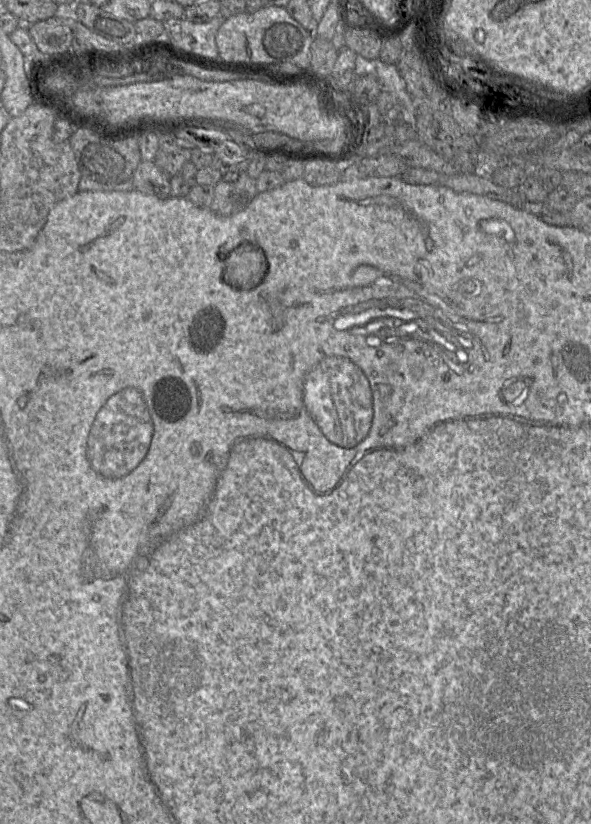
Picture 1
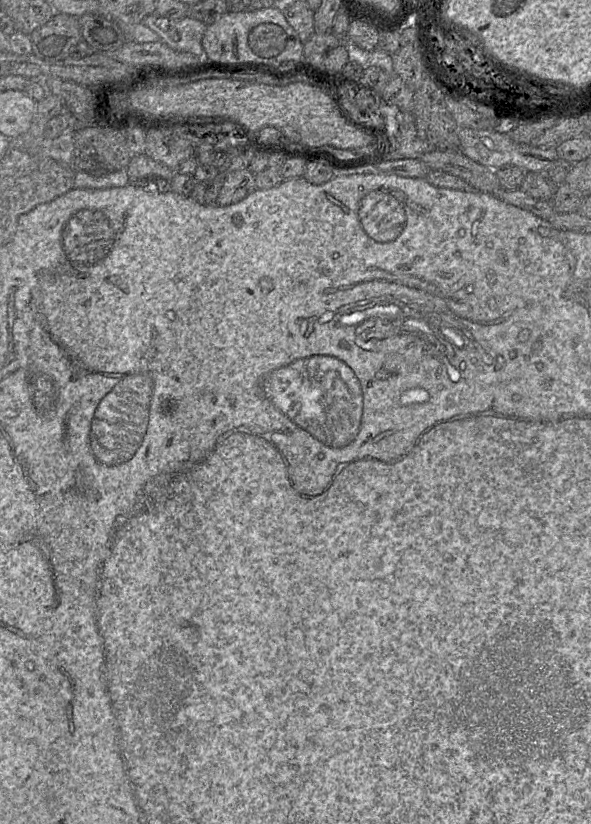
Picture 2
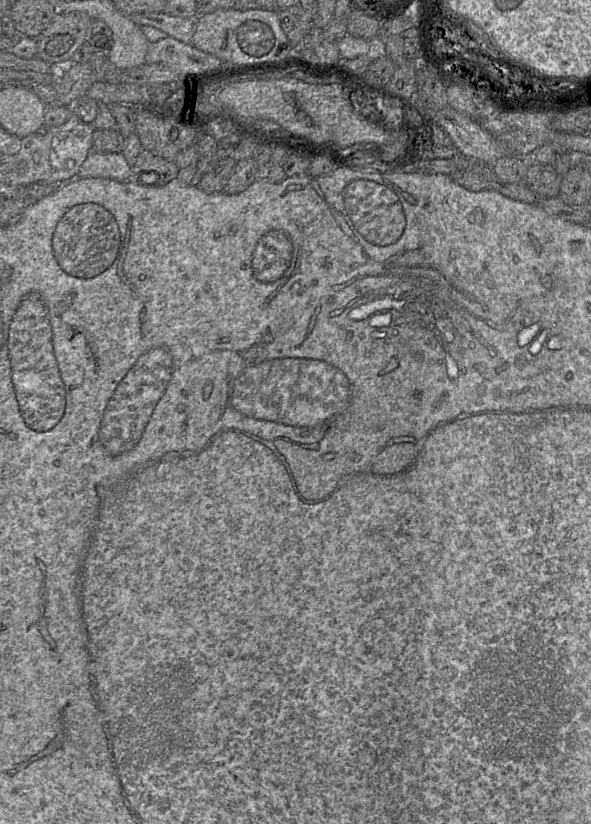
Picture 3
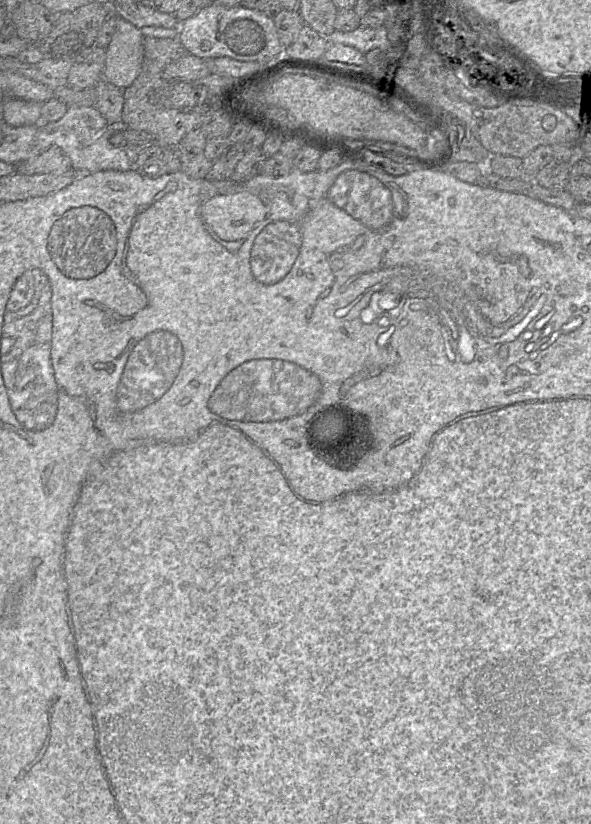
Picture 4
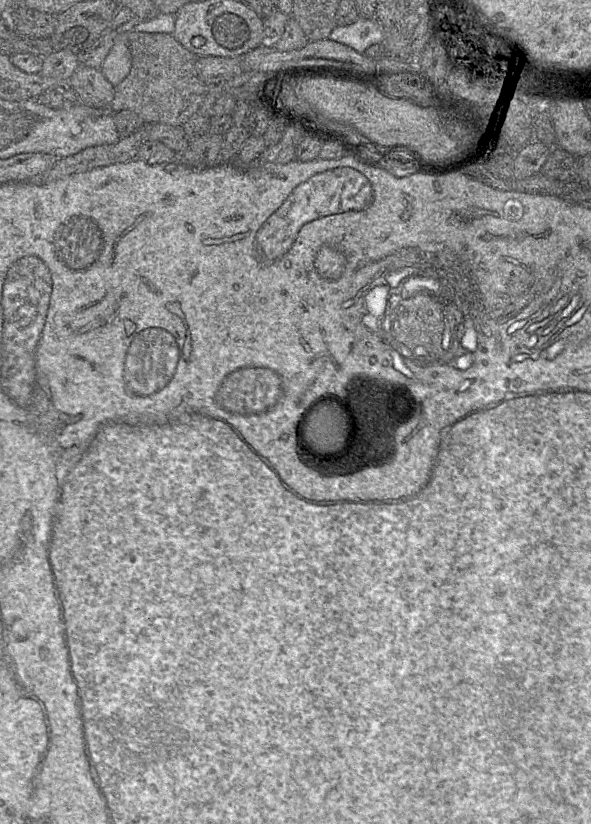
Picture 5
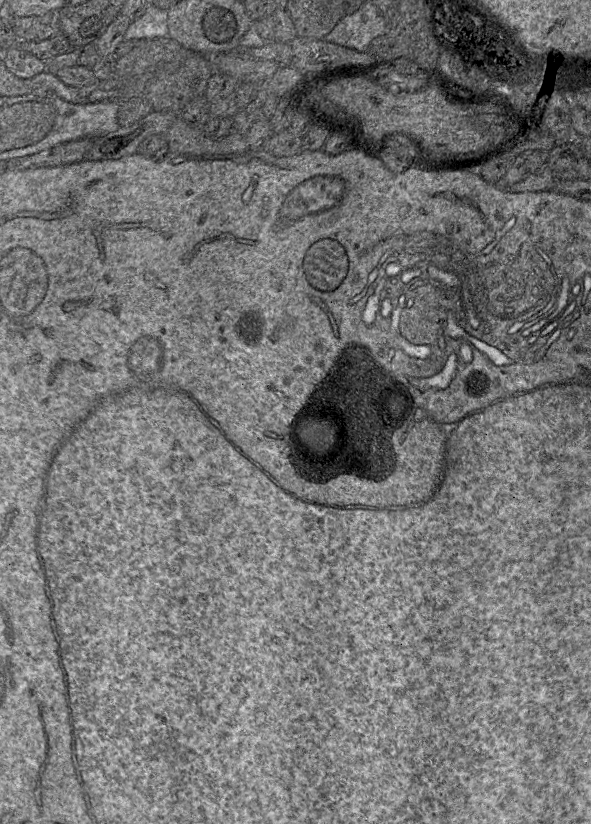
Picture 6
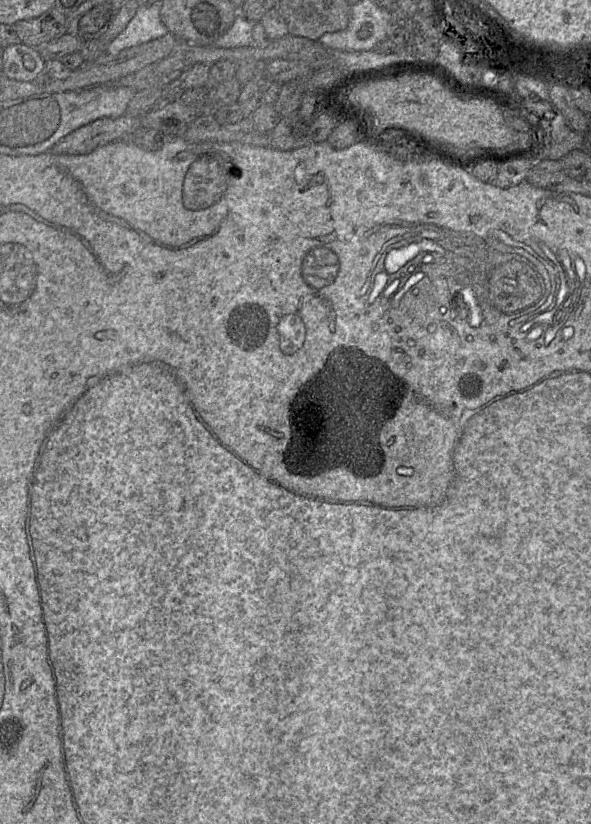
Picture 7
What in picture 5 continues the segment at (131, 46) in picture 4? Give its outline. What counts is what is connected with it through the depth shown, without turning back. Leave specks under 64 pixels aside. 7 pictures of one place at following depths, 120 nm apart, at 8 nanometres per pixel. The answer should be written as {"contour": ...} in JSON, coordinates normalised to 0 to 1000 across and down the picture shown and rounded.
{"contour":[[[201,41],[168,85],[196,106],[217,92],[222,79],[223,69],[213,41]]]}

